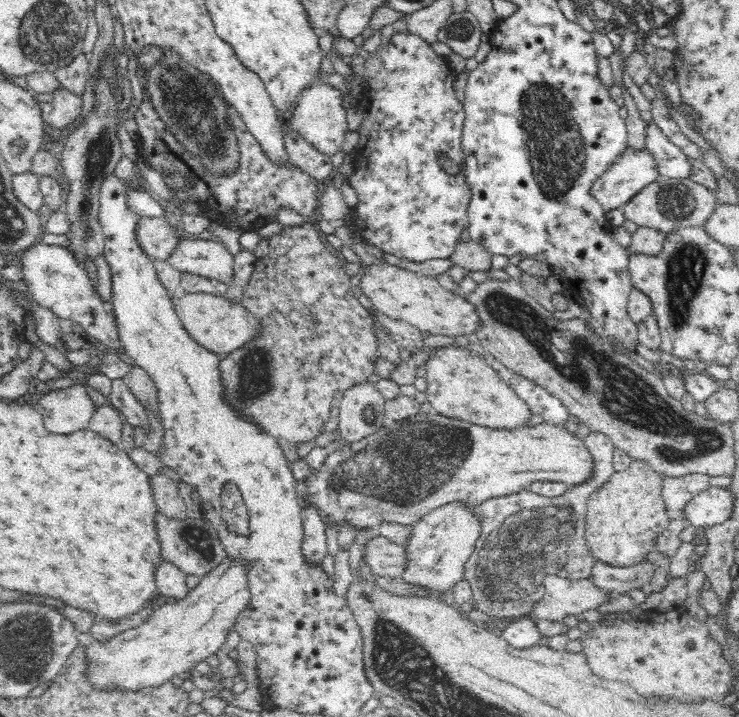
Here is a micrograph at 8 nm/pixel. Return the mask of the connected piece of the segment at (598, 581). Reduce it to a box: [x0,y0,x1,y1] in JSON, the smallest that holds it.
[589,561,652,595]

